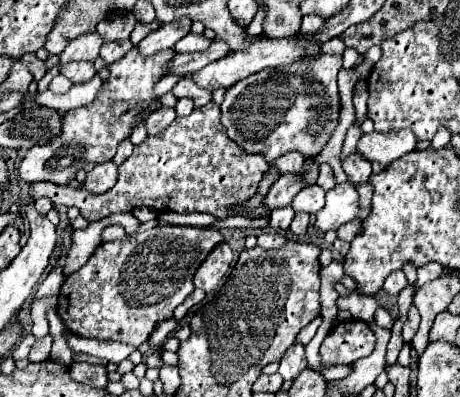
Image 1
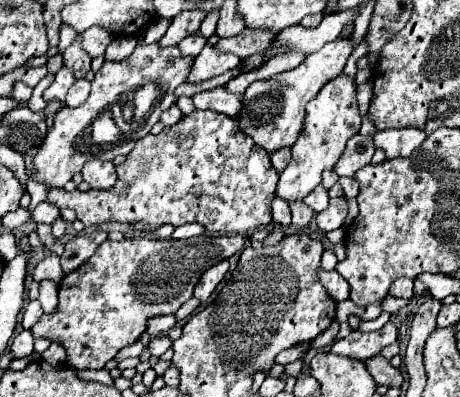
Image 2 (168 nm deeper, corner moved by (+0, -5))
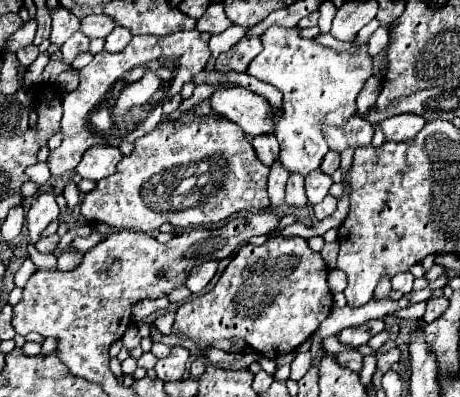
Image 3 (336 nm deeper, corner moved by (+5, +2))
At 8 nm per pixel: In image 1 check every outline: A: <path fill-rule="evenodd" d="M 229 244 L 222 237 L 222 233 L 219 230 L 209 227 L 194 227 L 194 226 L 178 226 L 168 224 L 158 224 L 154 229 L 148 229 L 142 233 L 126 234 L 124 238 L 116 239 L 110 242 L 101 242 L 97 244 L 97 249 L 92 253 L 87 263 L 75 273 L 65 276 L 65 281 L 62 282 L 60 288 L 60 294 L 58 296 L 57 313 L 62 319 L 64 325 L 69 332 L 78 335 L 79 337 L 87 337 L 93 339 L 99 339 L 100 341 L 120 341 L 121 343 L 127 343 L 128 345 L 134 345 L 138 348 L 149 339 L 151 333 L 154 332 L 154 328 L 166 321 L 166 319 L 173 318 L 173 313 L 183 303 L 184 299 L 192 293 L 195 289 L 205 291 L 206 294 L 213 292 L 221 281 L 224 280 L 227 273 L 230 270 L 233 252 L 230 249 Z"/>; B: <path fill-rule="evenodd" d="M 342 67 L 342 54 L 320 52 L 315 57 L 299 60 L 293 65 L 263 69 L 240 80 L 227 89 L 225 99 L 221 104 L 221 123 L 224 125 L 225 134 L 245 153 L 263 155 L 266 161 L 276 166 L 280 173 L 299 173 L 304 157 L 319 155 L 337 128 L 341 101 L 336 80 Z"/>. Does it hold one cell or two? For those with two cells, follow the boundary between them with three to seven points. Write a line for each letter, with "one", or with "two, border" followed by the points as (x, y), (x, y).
A: two, border (225, 241), (220, 243), (197, 267), (192, 278), (194, 287)
B: two, border (303, 157), (298, 151), (289, 150), (281, 154), (273, 164)

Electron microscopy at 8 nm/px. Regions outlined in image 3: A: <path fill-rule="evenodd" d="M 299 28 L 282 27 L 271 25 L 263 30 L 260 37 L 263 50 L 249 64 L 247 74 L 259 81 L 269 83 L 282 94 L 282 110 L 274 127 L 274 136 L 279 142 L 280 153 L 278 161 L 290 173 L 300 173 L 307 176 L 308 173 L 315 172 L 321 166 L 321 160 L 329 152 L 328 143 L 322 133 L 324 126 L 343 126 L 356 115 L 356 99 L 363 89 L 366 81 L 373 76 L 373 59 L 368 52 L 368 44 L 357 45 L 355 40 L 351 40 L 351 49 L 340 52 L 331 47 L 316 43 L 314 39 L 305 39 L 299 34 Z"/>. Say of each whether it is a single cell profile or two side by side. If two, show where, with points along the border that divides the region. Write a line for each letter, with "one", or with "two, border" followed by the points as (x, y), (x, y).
A: one

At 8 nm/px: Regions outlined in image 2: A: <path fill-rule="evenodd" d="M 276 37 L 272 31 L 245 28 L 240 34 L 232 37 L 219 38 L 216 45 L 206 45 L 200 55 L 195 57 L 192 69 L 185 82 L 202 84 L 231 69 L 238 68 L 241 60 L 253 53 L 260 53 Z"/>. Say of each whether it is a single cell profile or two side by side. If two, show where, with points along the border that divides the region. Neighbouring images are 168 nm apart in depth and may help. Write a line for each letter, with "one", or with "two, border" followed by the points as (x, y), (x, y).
A: two, border (212, 47), (218, 52), (228, 51), (235, 53), (241, 59)

